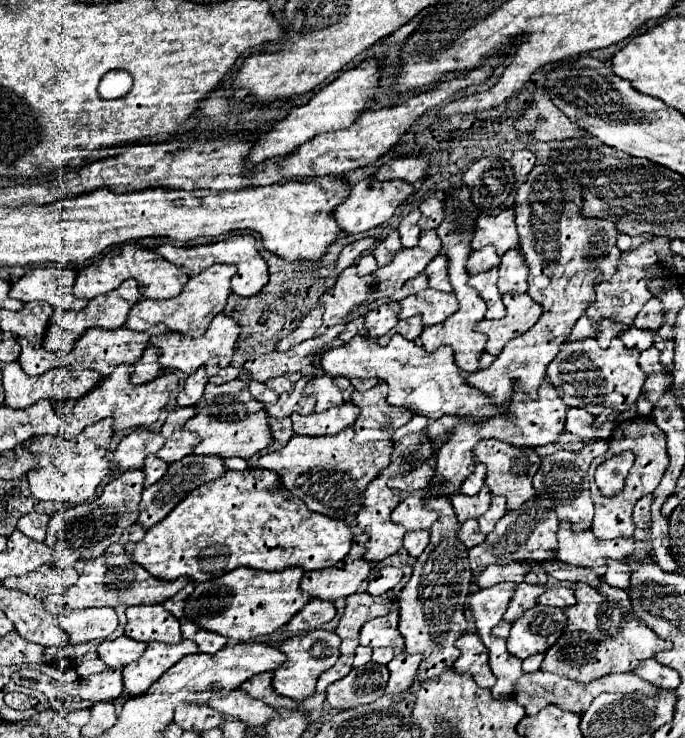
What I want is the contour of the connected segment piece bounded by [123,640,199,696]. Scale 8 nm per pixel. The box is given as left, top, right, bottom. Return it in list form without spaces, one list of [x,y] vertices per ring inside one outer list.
[[[181,640],[175,646],[165,644],[165,642],[149,642],[145,654],[137,658],[137,662],[125,666],[123,670],[125,690],[131,696],[145,693],[153,682],[159,676],[163,676],[175,662],[195,652],[199,650],[197,650],[197,644],[193,644],[191,640]]]

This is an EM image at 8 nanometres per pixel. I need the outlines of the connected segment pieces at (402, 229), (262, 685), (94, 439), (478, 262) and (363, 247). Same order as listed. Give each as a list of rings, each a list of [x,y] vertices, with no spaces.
[[[411,210],[401,222],[399,222],[399,236],[401,236],[401,242],[403,242],[403,246],[407,246],[407,248],[411,248],[411,246],[415,246],[417,244],[417,240],[419,240],[419,226],[417,226],[417,220],[421,218],[421,214],[419,214],[419,210]]]
[[[263,672],[261,676],[253,676],[245,684],[241,684],[241,690],[245,690],[251,698],[263,700],[271,708],[289,708],[289,710],[295,710],[297,708],[297,702],[295,700],[285,698],[285,696],[279,696],[277,692],[273,692],[271,676],[273,676],[271,672],[269,674]]]
[[[101,420],[93,426],[87,426],[77,438],[65,440],[59,436],[51,438],[49,454],[51,464],[41,470],[27,472],[29,490],[39,500],[53,500],[53,502],[69,502],[69,504],[81,504],[95,498],[95,490],[103,476],[111,470],[109,460],[109,444],[111,444],[111,420]]]
[[[481,248],[481,250],[473,252],[467,260],[467,268],[471,274],[487,272],[487,270],[495,268],[497,264],[499,264],[499,254],[495,252],[495,248]]]
[[[375,236],[375,238],[363,238],[363,240],[357,240],[357,242],[351,242],[351,244],[343,246],[343,250],[341,250],[339,258],[337,258],[337,264],[335,264],[335,274],[339,276],[345,268],[353,266],[355,260],[357,260],[363,252],[367,252],[367,250],[373,246],[375,240],[377,240],[377,236]]]

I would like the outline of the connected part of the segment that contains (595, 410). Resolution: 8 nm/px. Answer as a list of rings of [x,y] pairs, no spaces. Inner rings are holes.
[[[595,338],[563,344],[547,366],[547,378],[567,406],[589,410],[593,416],[599,416],[605,408],[627,410],[639,398],[645,382],[645,374],[639,366],[639,352],[625,348],[619,338],[613,338],[609,348],[601,348]]]

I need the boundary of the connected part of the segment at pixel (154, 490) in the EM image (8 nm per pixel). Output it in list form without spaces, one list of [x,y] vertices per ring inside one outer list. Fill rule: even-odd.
[[[189,454],[181,462],[173,462],[169,466],[167,474],[159,482],[155,482],[153,486],[143,490],[143,500],[139,504],[139,524],[143,528],[151,528],[159,520],[163,520],[197,486],[221,478],[225,474],[225,470],[227,470],[225,458],[221,458],[221,456],[193,456],[193,454]]]

